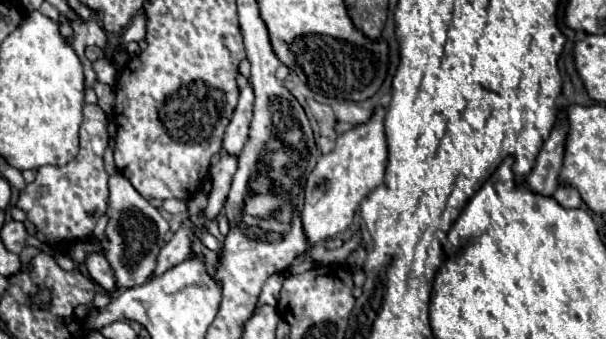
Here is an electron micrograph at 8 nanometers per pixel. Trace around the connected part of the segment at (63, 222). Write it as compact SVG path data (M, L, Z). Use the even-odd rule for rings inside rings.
M99 105L83 107L81 123L81 149L79 155L63 167L45 165L37 169L37 177L27 185L25 193L19 195L17 207L27 213L27 219L51 237L51 245L67 239L89 239L99 215L105 213L107 205L107 173L103 169L103 151L107 147L107 119ZM93 213L93 215L89 215Z

